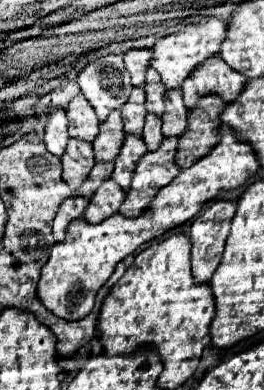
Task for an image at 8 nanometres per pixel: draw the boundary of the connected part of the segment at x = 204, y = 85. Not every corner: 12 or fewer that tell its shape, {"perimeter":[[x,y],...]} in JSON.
{"perimeter":[[221,57],[183,83],[183,101],[195,109],[205,95],[233,103],[247,79]]}

